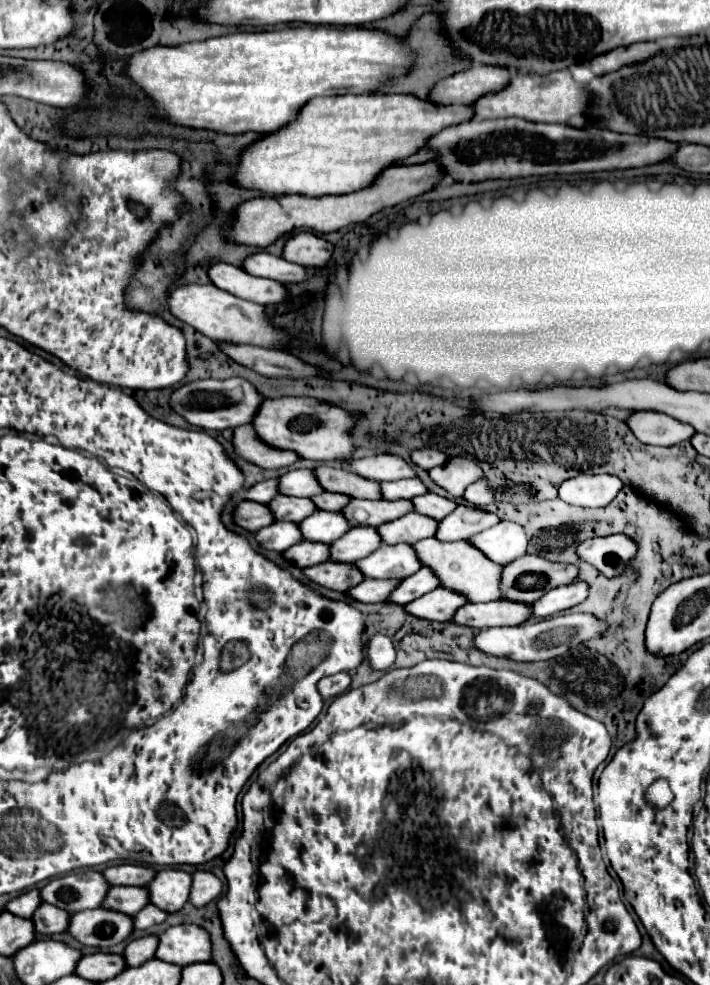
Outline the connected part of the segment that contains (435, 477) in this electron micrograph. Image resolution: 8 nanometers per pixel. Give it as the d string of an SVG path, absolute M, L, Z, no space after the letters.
M452 457L444 465L434 467L428 471L430 479L448 491L450 497L460 497L464 489L470 483L476 483L482 479L482 471L476 465L476 461L468 461L464 457Z

